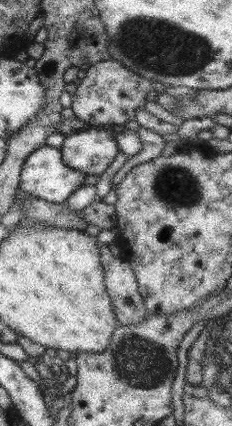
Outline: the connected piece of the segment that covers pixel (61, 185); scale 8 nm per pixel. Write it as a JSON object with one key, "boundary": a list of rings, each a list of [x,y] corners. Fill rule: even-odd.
{"boundary":[[[40,146],[23,163],[20,190],[52,203],[65,202],[86,186],[87,175],[63,162],[60,149]]]}

